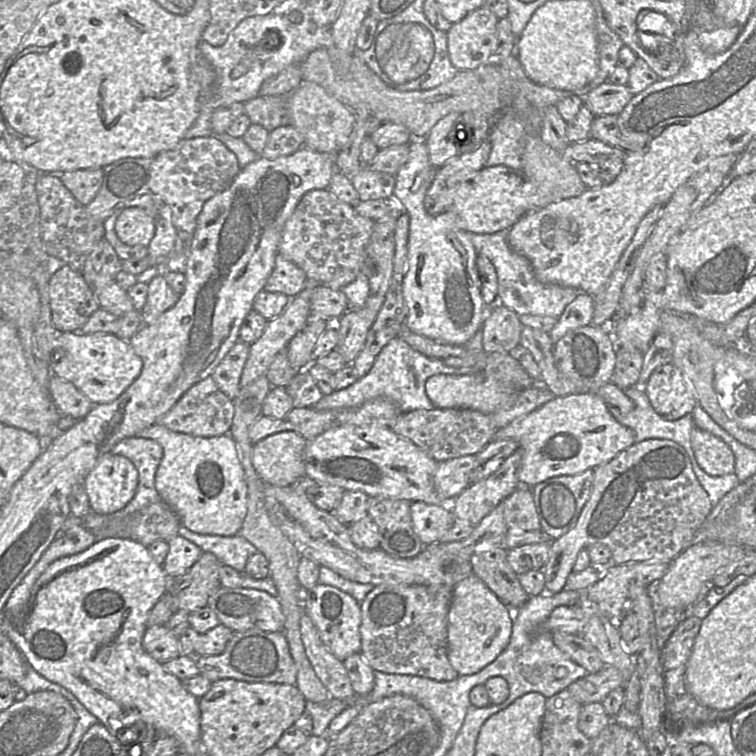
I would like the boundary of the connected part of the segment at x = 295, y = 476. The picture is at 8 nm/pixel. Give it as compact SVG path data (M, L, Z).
M293 431L270 435L254 444L252 464L265 483L294 486L305 475L306 443L303 436Z

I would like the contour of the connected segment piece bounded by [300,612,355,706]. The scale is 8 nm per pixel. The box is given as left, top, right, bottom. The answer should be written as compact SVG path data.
M306 612L301 616L301 639L307 658L330 697L354 704L350 678L344 662L337 659L323 644L319 633Z

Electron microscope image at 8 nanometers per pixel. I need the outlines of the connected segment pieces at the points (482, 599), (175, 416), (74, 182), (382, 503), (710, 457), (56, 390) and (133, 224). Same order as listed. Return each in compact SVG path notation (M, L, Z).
M472 574L452 589L448 613L448 659L459 675L472 675L492 663L509 645L514 611Z
M212 377L194 384L176 404L163 415L158 424L171 431L200 437L228 435L234 416L232 401L217 387Z
M79 169L57 173L64 186L83 206L88 205L99 191L103 169Z
M370 497L368 516L377 524L380 533L380 547L385 553L397 558L412 558L417 556L425 547L414 532L411 514L411 502L404 499L382 499Z
M695 426L690 442L698 465L707 474L723 476L734 472L734 453L719 437Z
M50 376L48 389L54 404L62 416L80 420L94 406L71 382L57 376Z
M130 207L118 216L114 229L123 243L147 247L154 237L155 223L143 208Z

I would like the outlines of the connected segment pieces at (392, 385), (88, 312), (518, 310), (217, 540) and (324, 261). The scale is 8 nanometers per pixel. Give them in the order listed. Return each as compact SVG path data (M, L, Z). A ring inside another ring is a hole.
M395 338L382 348L372 368L364 377L344 389L325 394L311 407L317 410L356 408L374 398L385 397L395 402L402 412L429 410L435 407L426 393L426 382L429 378L438 374L464 375L472 373L473 370L470 368L456 368L446 365L441 360L428 358L415 351L400 338Z
M69 264L50 277L49 297L52 323L58 333L80 332L89 317L100 308L81 271Z
M508 231L493 234L471 234L471 242L478 256L487 257L496 269L498 277L497 304L514 311L524 326L549 333L566 306L583 291L540 281L529 260L509 245L507 233Z
M180 525L178 535L197 545L204 553L214 554L222 565L243 573L247 560L258 550L239 534L234 536L205 535Z
M328 189L306 193L287 220L278 253L302 269L308 280L342 289L359 276L364 251L370 241L374 222L339 201Z

